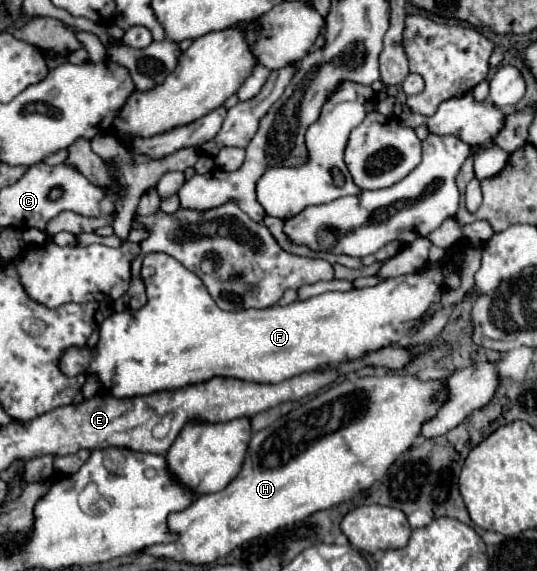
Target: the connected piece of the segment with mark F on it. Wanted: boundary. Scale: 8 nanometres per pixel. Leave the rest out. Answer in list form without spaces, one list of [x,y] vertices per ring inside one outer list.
[[[460,250],[442,272],[440,264],[430,264],[414,274],[386,278],[372,288],[326,292],[306,302],[296,300],[288,306],[266,310],[224,312],[194,272],[168,254],[148,254],[140,274],[148,284],[148,304],[134,312],[108,316],[102,322],[98,344],[94,348],[66,348],[58,366],[66,376],[78,376],[78,372],[96,374],[104,392],[114,398],[178,390],[216,376],[278,384],[324,364],[360,358],[414,332],[430,302],[440,300],[442,278],[446,272],[458,272],[462,258],[464,252]]]

